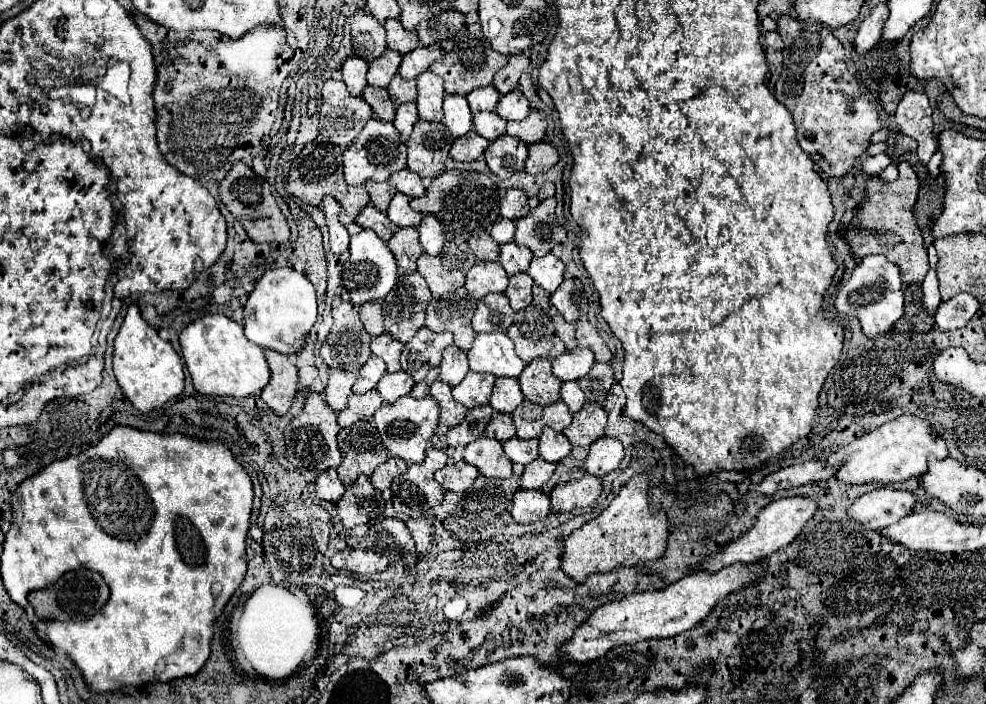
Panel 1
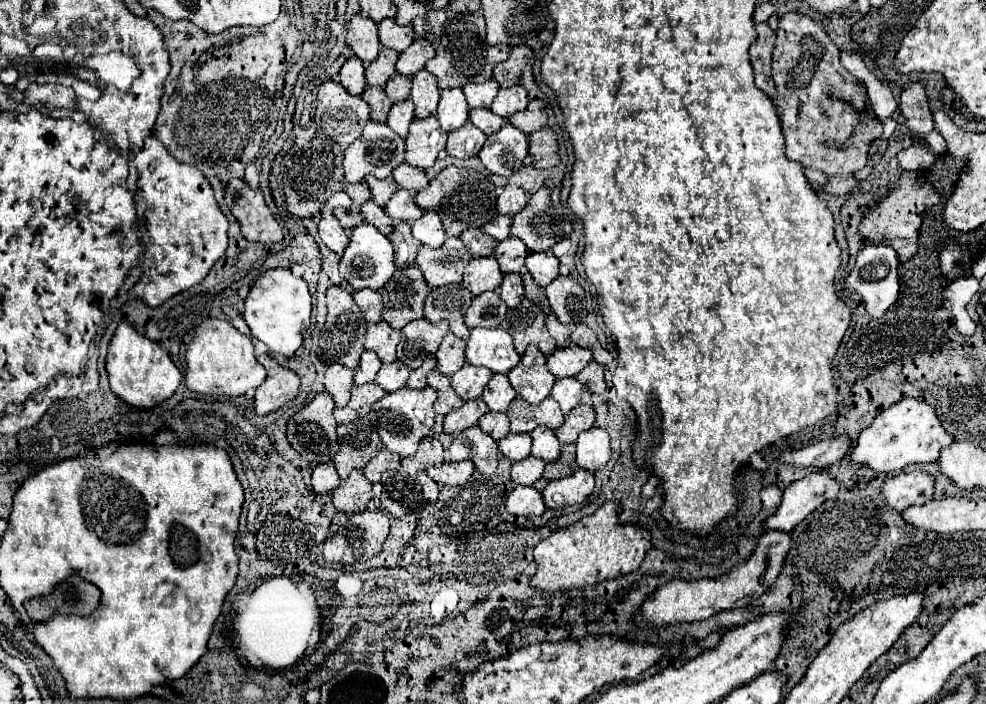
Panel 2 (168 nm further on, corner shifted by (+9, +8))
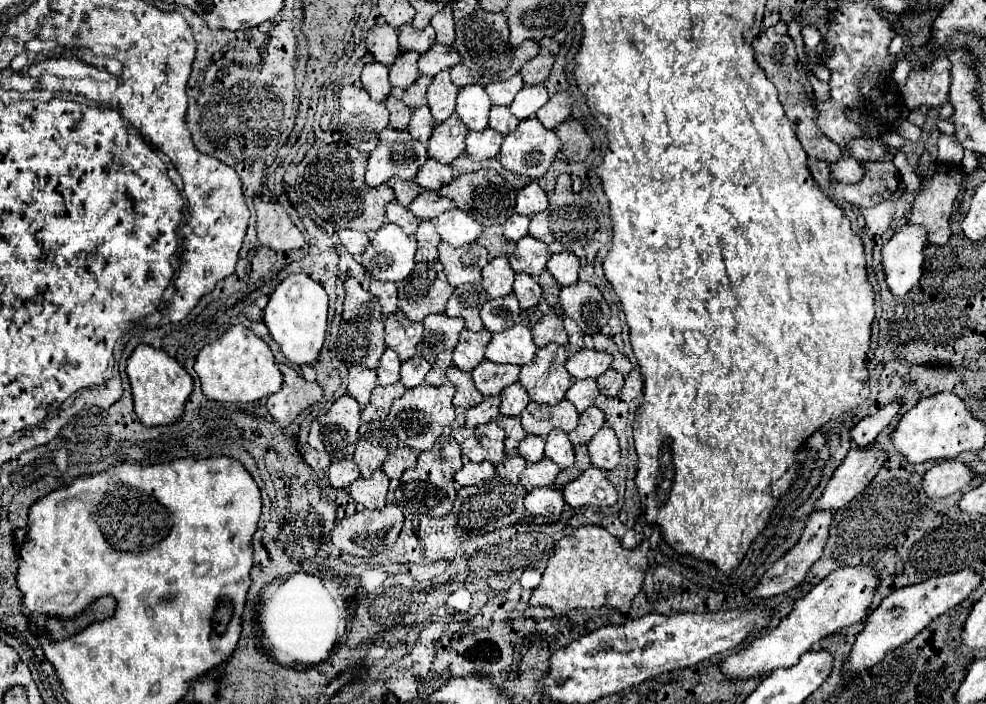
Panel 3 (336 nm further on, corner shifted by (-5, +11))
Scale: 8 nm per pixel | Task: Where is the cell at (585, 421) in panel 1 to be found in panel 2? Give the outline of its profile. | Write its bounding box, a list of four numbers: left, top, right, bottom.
[556,405,594,445]

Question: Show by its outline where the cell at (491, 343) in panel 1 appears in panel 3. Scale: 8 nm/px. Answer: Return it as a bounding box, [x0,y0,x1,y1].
[486,324,536,366]

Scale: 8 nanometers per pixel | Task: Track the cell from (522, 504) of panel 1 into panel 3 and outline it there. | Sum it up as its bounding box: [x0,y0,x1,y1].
[524,486,564,516]

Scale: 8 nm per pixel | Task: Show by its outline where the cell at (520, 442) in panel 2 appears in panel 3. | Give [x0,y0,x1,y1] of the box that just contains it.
[518,434,544,462]

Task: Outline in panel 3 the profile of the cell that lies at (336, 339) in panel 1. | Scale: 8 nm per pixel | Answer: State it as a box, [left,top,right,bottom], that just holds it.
[330,278,386,368]

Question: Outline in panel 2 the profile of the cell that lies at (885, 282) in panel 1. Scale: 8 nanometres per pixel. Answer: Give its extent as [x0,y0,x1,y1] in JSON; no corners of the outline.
[846,245,900,319]

